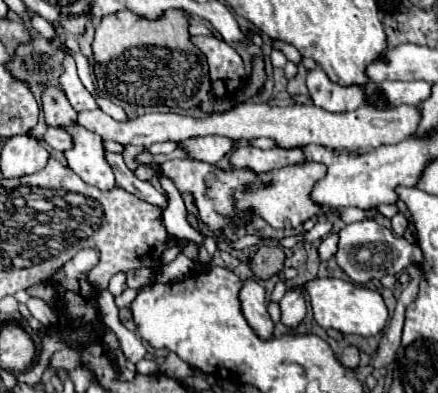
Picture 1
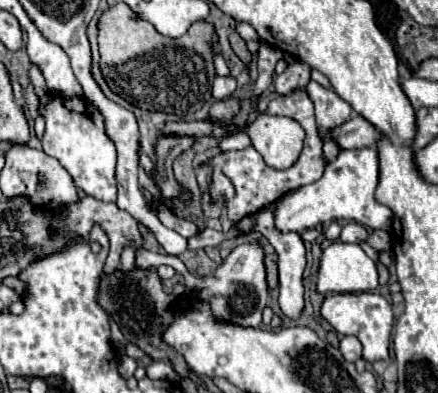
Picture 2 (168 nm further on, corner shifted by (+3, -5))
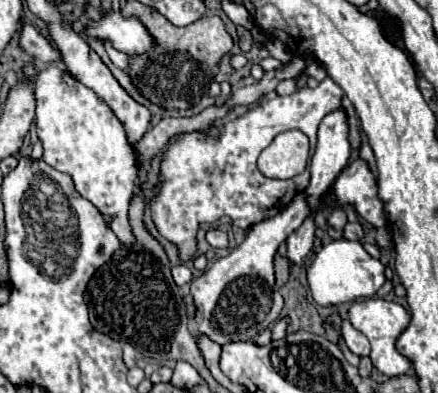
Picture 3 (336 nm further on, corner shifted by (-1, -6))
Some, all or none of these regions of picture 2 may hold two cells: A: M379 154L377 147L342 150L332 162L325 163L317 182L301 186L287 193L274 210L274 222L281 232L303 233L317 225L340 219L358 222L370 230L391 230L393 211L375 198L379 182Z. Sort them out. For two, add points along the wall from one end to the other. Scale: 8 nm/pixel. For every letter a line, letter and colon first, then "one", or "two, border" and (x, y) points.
A: one

